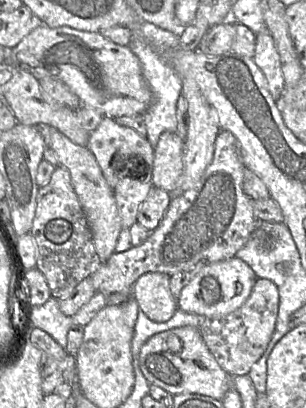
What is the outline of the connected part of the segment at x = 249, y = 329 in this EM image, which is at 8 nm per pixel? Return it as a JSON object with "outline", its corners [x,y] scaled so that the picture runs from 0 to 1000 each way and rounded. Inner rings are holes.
{"outline":[[[840,681],[810,733],[778,757],[729,775],[667,775],[670,787],[650,806],[660,828],[712,892],[748,919],[810,919],[827,892],[863,868],[902,804],[912,740],[902,696],[879,684]]]}

